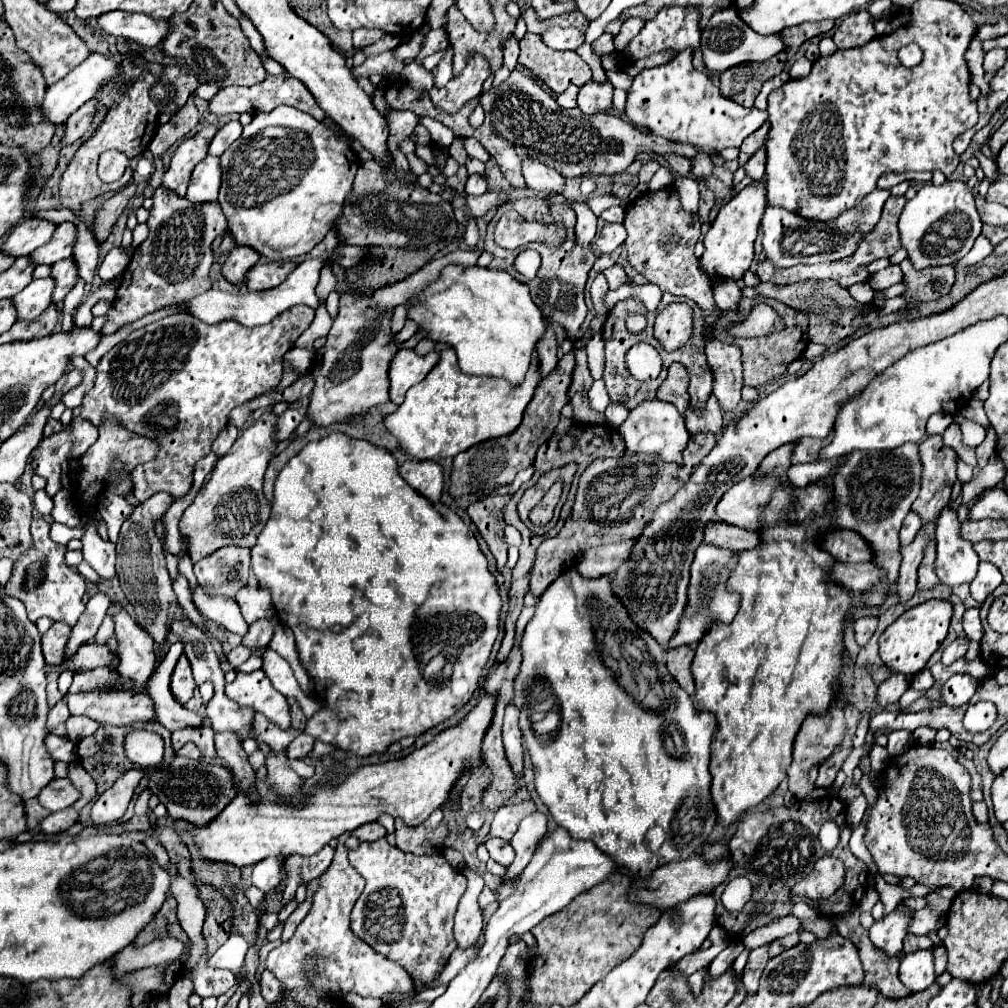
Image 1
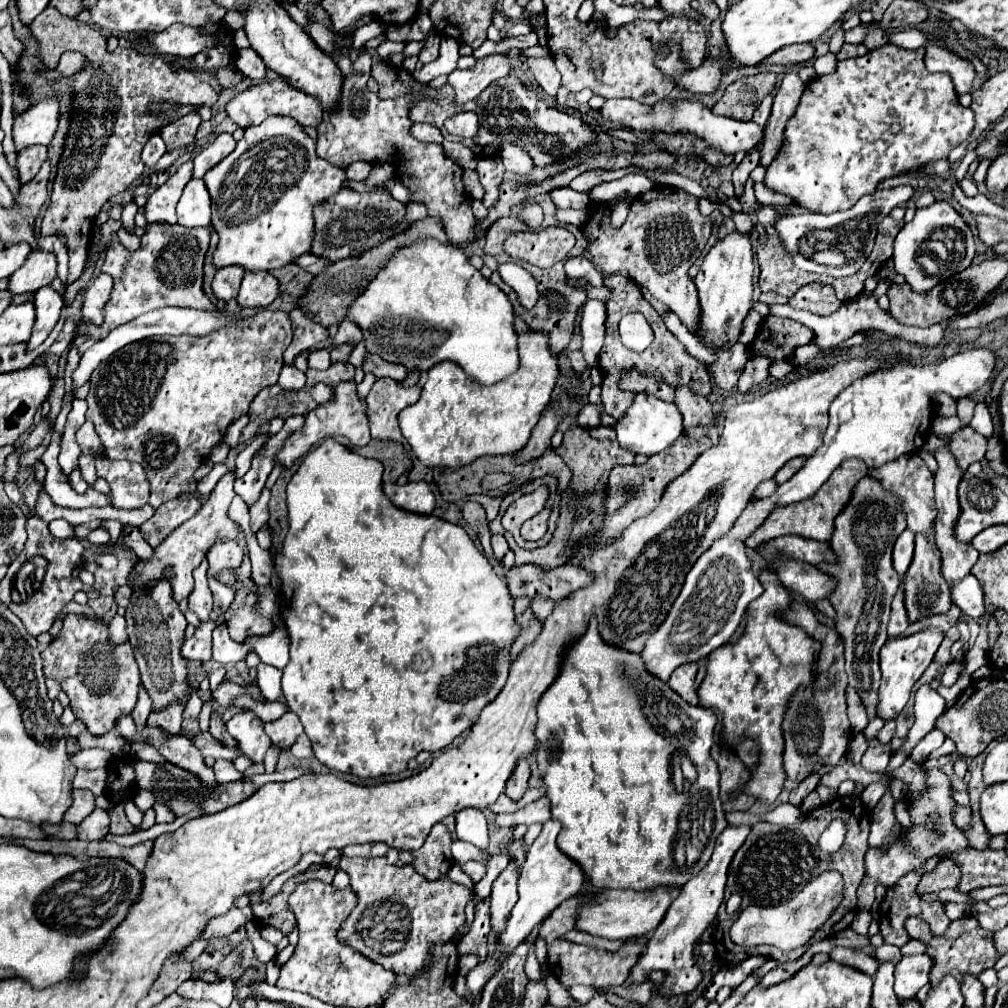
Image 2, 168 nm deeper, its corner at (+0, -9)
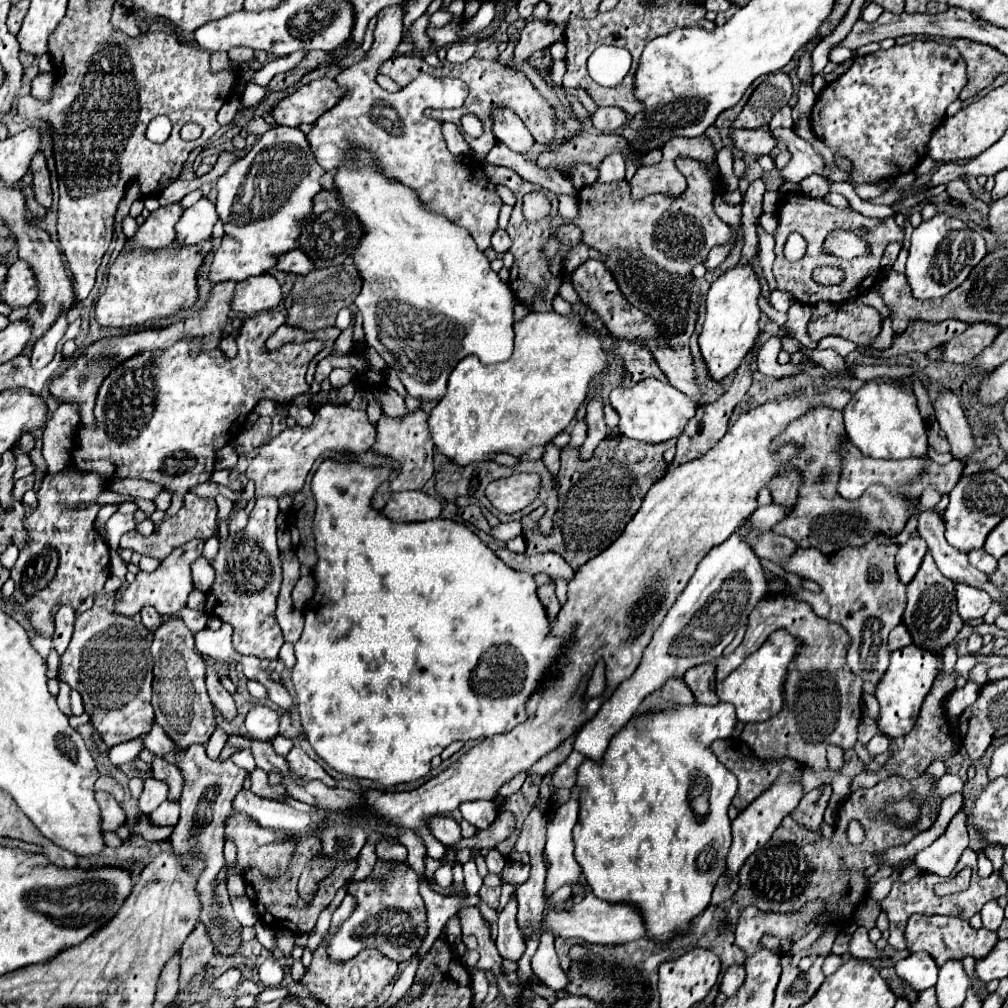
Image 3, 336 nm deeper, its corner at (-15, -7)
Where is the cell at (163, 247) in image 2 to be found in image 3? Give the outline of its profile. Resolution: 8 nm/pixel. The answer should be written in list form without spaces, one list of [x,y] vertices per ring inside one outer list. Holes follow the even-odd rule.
[[[204,240],[192,248],[164,248],[160,252],[132,252],[122,250],[108,272],[108,286],[94,304],[96,322],[100,326],[142,326],[158,316],[170,316],[178,310],[196,306],[196,272],[204,256],[212,250],[212,242]]]

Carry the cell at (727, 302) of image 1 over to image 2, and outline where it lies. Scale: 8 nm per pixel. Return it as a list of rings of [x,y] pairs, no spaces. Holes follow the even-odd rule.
[[[749,310],[749,314],[745,316],[745,320],[743,320],[743,328],[741,328],[741,336],[739,336],[739,340],[743,342],[743,344],[749,344],[751,342],[751,338],[757,334],[757,330],[759,330],[759,324],[761,322],[761,316],[755,312],[755,310]]]

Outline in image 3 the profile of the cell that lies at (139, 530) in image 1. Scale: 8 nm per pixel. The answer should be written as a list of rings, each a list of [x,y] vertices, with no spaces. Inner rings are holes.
[[[180,618],[162,624],[152,642],[154,656],[154,694],[152,706],[156,714],[156,724],[166,732],[166,736],[188,750],[192,744],[206,744],[214,734],[218,722],[214,714],[214,704],[208,698],[204,684],[204,660],[194,650],[192,632]]]

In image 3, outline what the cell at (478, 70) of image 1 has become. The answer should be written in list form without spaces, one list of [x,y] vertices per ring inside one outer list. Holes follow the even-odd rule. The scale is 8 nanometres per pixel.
[[[530,20],[522,30],[522,38],[516,46],[512,60],[516,64],[522,64],[530,54],[544,50],[546,46],[552,46],[554,42],[562,42],[564,38],[566,38],[566,26],[564,24]]]

